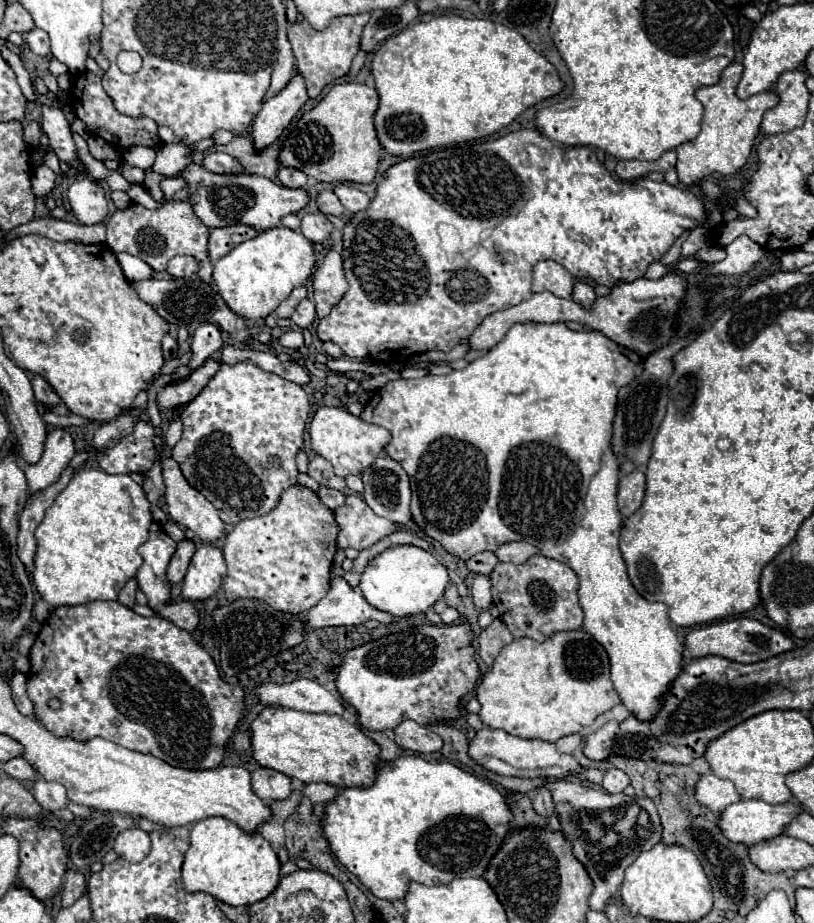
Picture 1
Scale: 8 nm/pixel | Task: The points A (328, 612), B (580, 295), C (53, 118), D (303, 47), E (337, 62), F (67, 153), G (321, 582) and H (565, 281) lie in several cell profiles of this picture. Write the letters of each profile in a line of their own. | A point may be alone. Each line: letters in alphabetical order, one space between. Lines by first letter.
A
B
C F
D E
G
H

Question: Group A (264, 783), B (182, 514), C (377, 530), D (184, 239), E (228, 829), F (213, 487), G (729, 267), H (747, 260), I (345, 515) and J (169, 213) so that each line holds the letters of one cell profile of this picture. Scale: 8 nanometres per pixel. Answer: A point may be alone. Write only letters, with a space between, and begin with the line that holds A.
A
B
C I
D J
E
F
G H

